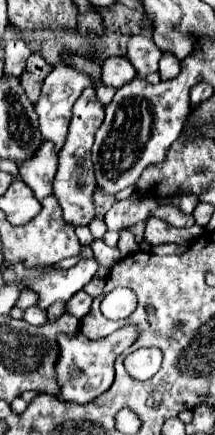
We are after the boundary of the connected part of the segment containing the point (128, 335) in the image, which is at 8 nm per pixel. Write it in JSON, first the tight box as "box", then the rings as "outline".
{"box":[55,325,137,403],"outline":[[[127,325],[113,335],[105,339],[89,339],[81,331],[75,333],[59,333],[57,335],[57,345],[59,345],[59,357],[55,363],[55,375],[57,375],[57,385],[59,391],[55,393],[57,399],[67,401],[67,403],[87,403],[93,401],[101,391],[107,391],[113,383],[113,363],[117,355],[123,353],[133,341],[137,339],[137,327]]]}

